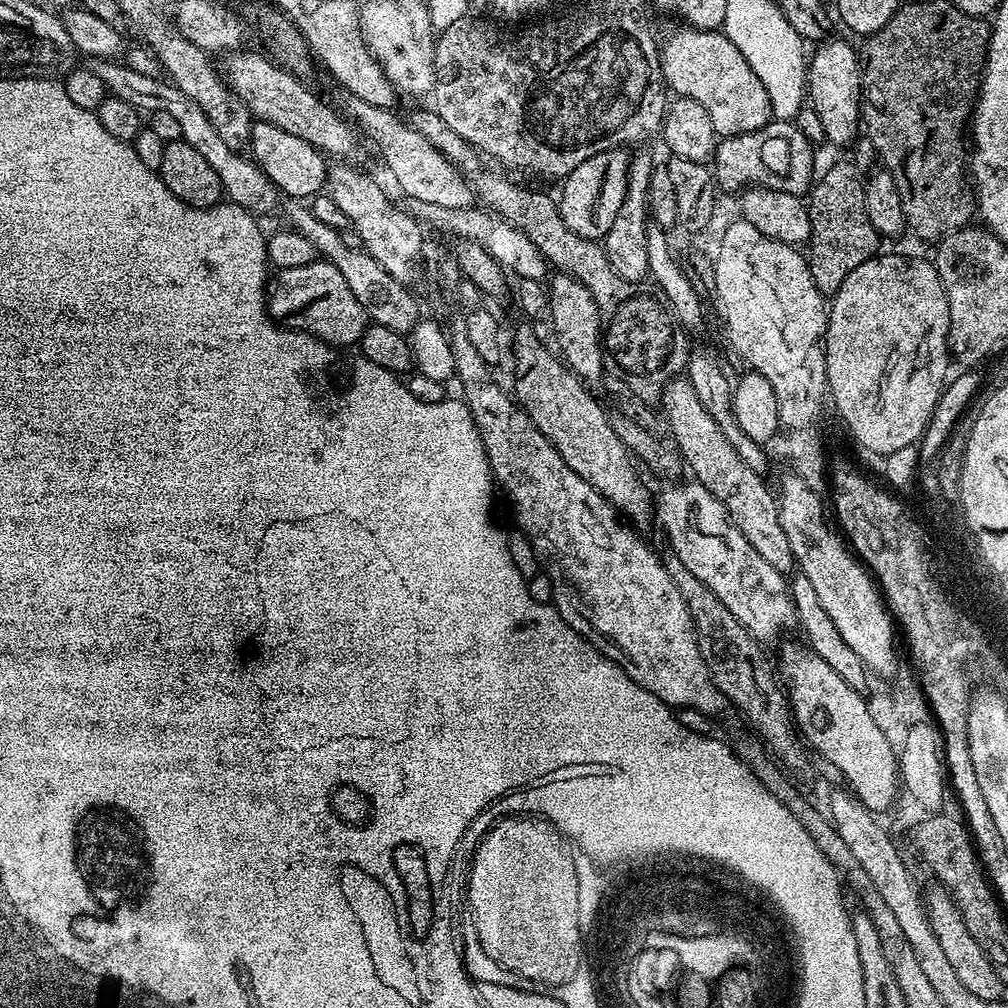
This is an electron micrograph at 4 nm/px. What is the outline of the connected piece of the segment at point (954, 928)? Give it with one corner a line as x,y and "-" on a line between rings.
936,884
934,886
929,893
925,893
925,908
931,929
934,930
935,937
941,943
942,950
945,951
946,958
949,959
950,966
954,969
954,974
966,986
968,992
976,997
982,998
984,1001
1003,999
1005,997
1003,977
997,975
984,952
984,948
970,934
957,904
952,900
952,896
945,891
943,885

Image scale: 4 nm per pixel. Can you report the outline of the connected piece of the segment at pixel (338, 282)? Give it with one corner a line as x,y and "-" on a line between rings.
323,258
311,260
304,266
279,269
267,285
266,307
273,320
288,322
284,320
292,316
293,329
306,331
333,346
355,345
370,323
358,298
354,298
350,286
346,286
346,278
342,278
336,267

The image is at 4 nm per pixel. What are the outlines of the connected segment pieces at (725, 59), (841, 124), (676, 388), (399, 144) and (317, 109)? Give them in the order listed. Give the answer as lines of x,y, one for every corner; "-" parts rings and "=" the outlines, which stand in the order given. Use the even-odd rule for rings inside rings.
691,26
681,27
681,32
676,32
668,41
663,41
660,48
660,69
664,75
664,83
669,89
673,88
676,96
689,96
694,98
710,114
710,122
714,125
717,137
741,136
747,132
759,132
765,128
769,120
773,119
770,98
766,94
766,86
758,82
758,74
750,70
746,58
730,42
720,30
701,30
=
828,38
819,45
816,53
811,53
806,64
806,96
812,107
822,118
822,130
827,143
848,144
862,128
862,93
860,91
860,57
857,49
851,48
844,40
=
687,378
669,380
662,389
662,405
664,404
663,419
666,428
672,431
676,439
675,447
678,455
693,472
695,483
706,486
718,502
724,504
728,516
736,529
758,550
758,555
770,562
774,570
785,574
791,573
794,568
790,542
786,538
786,530
780,525
780,510
777,497
764,485
765,477
754,470
750,470
742,458
738,456
738,450
730,446
725,434
718,428
715,415
704,405
705,401
696,393
696,386
=
348,96
345,101
343,115
353,121
358,120
357,125
366,130
404,196
434,202
434,206
473,207
474,193
468,181
441,152
422,138
422,134
418,134
418,130
409,126
407,119
400,117
399,120
392,108
374,106
357,96
=
232,50
223,57
222,75
229,88
246,102
253,117
257,121
273,124
286,134
294,134
306,142
310,142
321,153
333,152
336,158
348,158
356,148
357,129
339,111
336,112
328,104
323,104
299,76
292,75
267,55
259,56
256,52

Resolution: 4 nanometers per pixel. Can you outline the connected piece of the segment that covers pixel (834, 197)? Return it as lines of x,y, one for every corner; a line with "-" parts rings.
832,164
822,172
806,196
812,235
806,248
806,259
818,290
825,294
835,294
850,270
862,266
862,262
877,255
879,248
876,247
882,243
882,237
867,216
864,201
865,181
856,173
855,166

